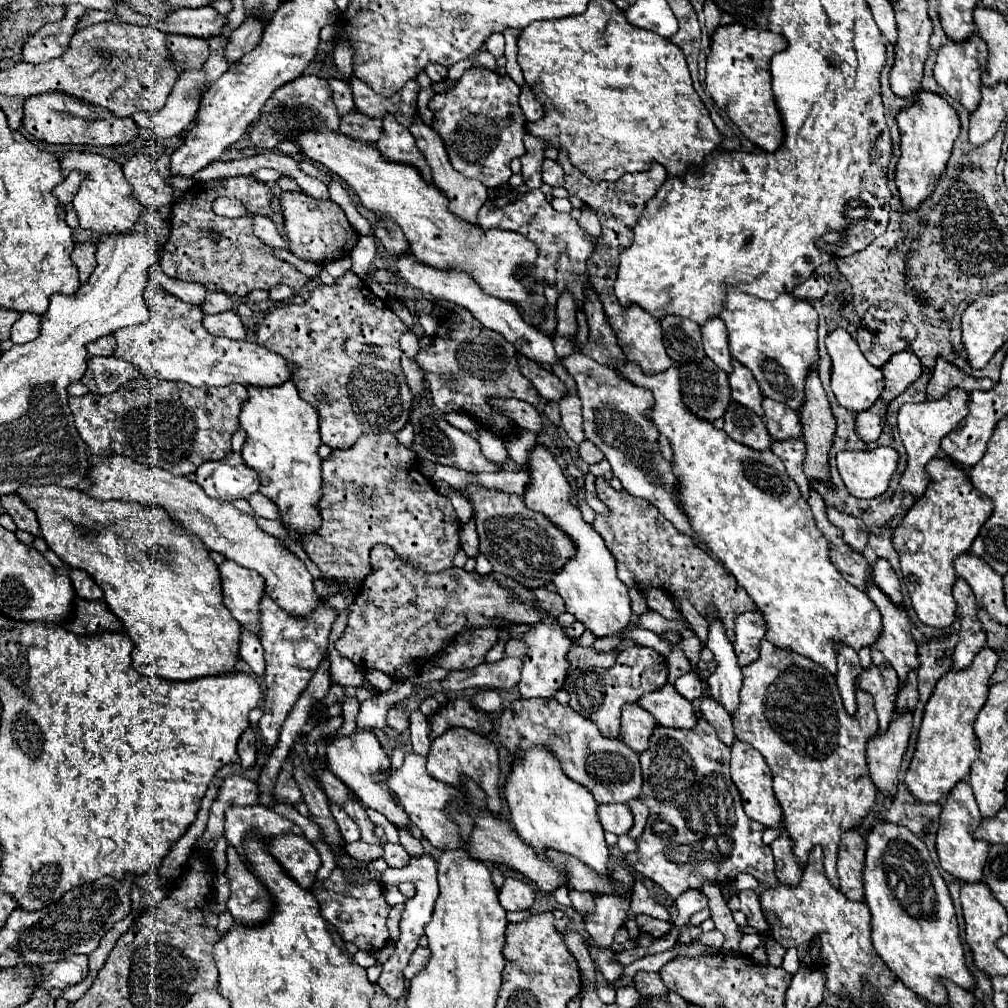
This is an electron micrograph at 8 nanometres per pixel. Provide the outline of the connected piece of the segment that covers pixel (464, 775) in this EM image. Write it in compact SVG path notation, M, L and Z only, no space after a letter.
M460 727L448 729L442 737L432 741L426 769L434 779L448 783L460 791L464 791L464 779L474 779L480 785L480 789L484 789L486 793L486 809L490 813L502 811L502 801L500 801L500 791L498 791L498 775L500 775L498 753L496 753L496 745L490 739L468 729L460 729Z

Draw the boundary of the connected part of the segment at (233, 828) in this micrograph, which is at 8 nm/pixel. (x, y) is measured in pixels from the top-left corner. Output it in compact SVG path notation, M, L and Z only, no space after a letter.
M264 805L230 807L226 811L226 839L228 839L228 843L234 845L238 851L242 851L242 841L250 833L262 835L262 837L274 837L274 835L282 835L282 833L304 835L296 823L274 813L272 807L264 807Z

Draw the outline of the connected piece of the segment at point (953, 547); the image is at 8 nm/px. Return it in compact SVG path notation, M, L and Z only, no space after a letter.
M934 457L926 465L926 469L928 469L928 475L930 475L930 485L926 489L926 495L916 499L912 509L902 519L902 525L896 527L896 531L892 535L892 541L894 541L894 547L898 549L900 571L904 575L906 585L908 585L908 591L910 591L910 597L912 597L912 605L914 605L914 609L918 613L918 619L924 625L948 627L948 625L952 625L952 621L956 617L956 601L952 597L952 585L956 581L954 559L970 549L970 545L976 539L980 527L992 515L992 507L994 505L986 495L982 495L980 491L974 489L974 485L968 479L966 469L956 467L950 459Z

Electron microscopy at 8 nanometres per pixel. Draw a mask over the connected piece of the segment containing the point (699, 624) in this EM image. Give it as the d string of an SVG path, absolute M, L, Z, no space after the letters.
M673 597L674 605L684 615L684 617L691 623L692 628L701 640L703 647L706 646L708 635L708 623L707 621L694 609L693 605L687 599L680 599Z

